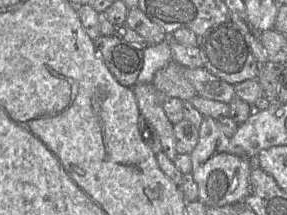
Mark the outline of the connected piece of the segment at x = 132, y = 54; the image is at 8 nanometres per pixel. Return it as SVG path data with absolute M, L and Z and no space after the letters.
M100 35L93 42L114 78L133 89L143 66L145 48L116 36Z

